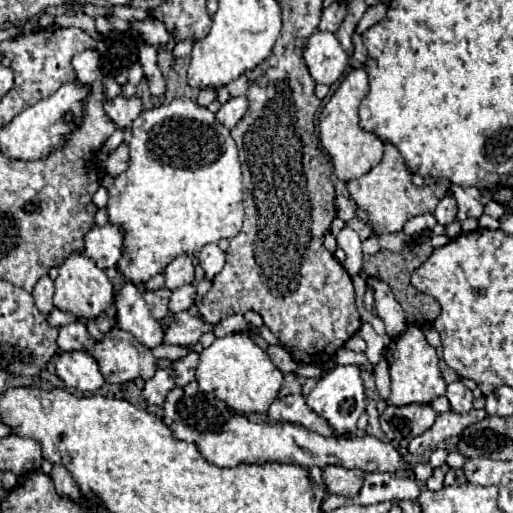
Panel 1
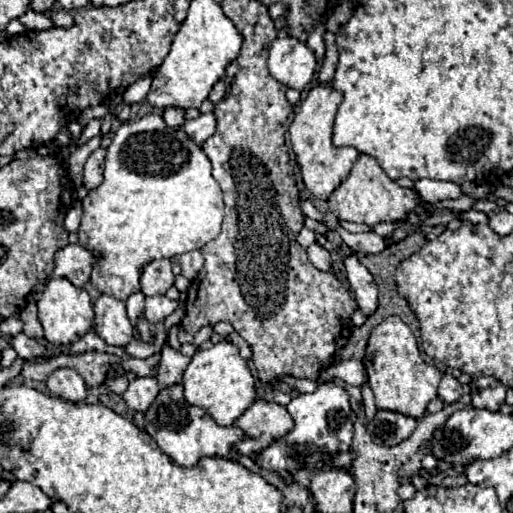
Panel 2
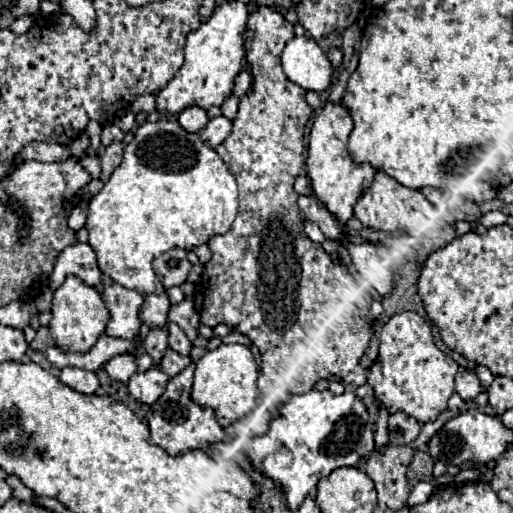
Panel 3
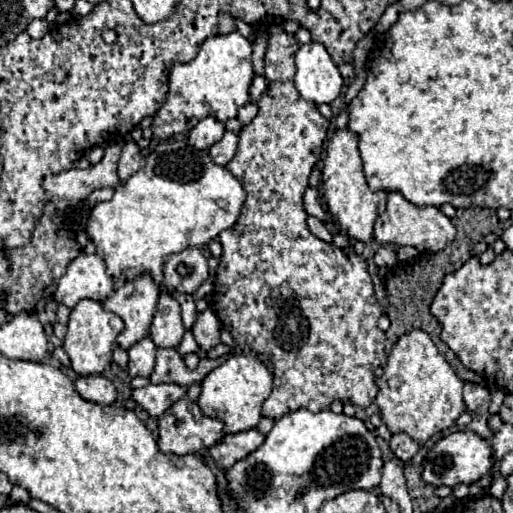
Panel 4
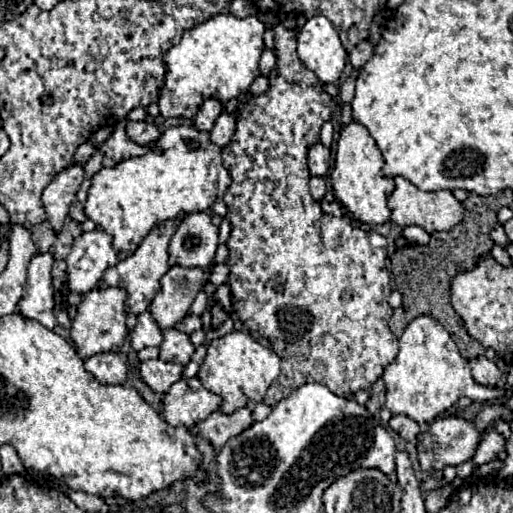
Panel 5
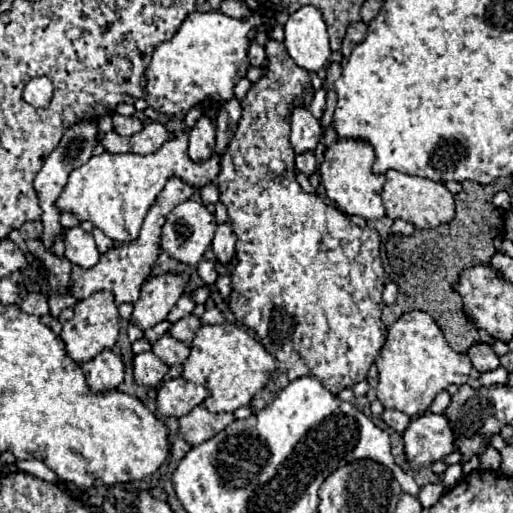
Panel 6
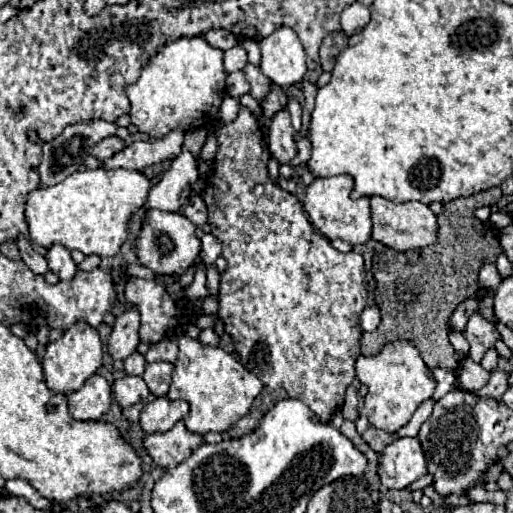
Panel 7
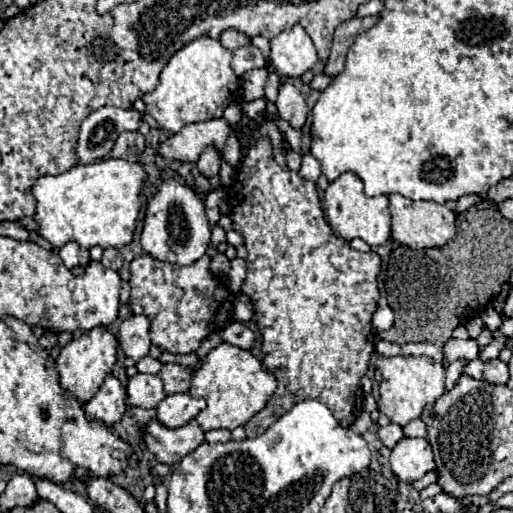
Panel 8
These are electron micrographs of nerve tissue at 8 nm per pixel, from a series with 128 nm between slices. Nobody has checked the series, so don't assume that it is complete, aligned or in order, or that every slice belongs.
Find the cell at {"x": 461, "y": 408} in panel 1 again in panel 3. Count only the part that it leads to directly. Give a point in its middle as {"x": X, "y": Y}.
{"x": 468, "y": 387}

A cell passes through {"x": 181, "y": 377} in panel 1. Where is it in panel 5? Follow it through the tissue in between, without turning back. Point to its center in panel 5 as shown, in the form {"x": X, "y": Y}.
{"x": 190, "y": 323}

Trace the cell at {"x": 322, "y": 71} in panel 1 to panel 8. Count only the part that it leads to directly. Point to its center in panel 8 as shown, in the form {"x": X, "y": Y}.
{"x": 292, "y": 53}

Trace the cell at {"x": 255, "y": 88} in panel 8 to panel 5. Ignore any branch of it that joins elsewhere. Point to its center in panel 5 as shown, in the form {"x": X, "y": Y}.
{"x": 267, "y": 60}

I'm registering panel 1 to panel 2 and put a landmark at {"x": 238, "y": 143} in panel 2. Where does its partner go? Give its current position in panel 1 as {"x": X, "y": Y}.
{"x": 261, "y": 137}

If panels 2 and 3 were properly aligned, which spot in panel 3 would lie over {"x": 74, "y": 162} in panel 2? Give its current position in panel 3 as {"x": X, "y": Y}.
{"x": 94, "y": 154}

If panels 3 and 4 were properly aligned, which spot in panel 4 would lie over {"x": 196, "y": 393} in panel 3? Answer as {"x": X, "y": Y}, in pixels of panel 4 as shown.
{"x": 210, "y": 401}

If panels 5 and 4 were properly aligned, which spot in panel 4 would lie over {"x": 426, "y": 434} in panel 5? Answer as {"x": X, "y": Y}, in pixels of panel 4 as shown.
{"x": 419, "y": 456}

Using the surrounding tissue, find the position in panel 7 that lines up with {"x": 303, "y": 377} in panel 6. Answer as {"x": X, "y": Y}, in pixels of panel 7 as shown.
{"x": 289, "y": 396}

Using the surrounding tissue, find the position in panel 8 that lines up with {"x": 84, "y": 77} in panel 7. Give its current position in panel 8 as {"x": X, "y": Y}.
{"x": 102, "y": 72}

